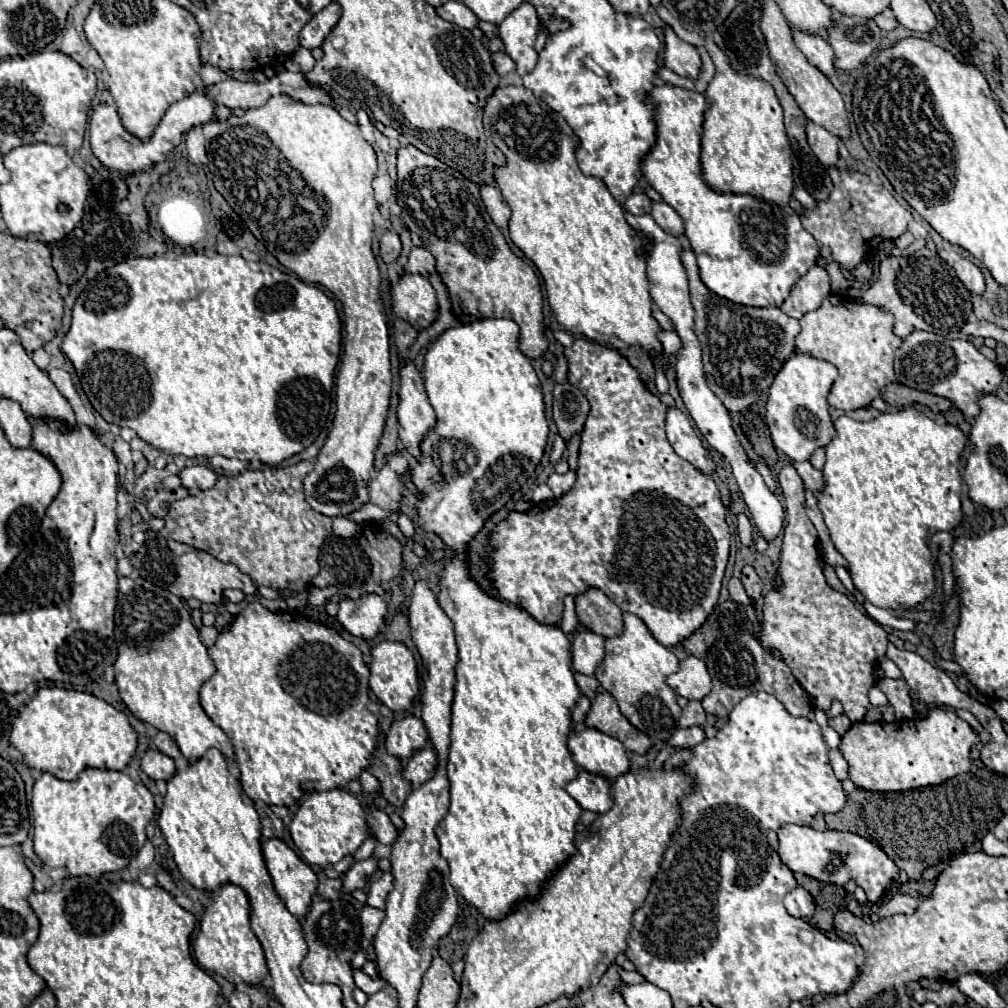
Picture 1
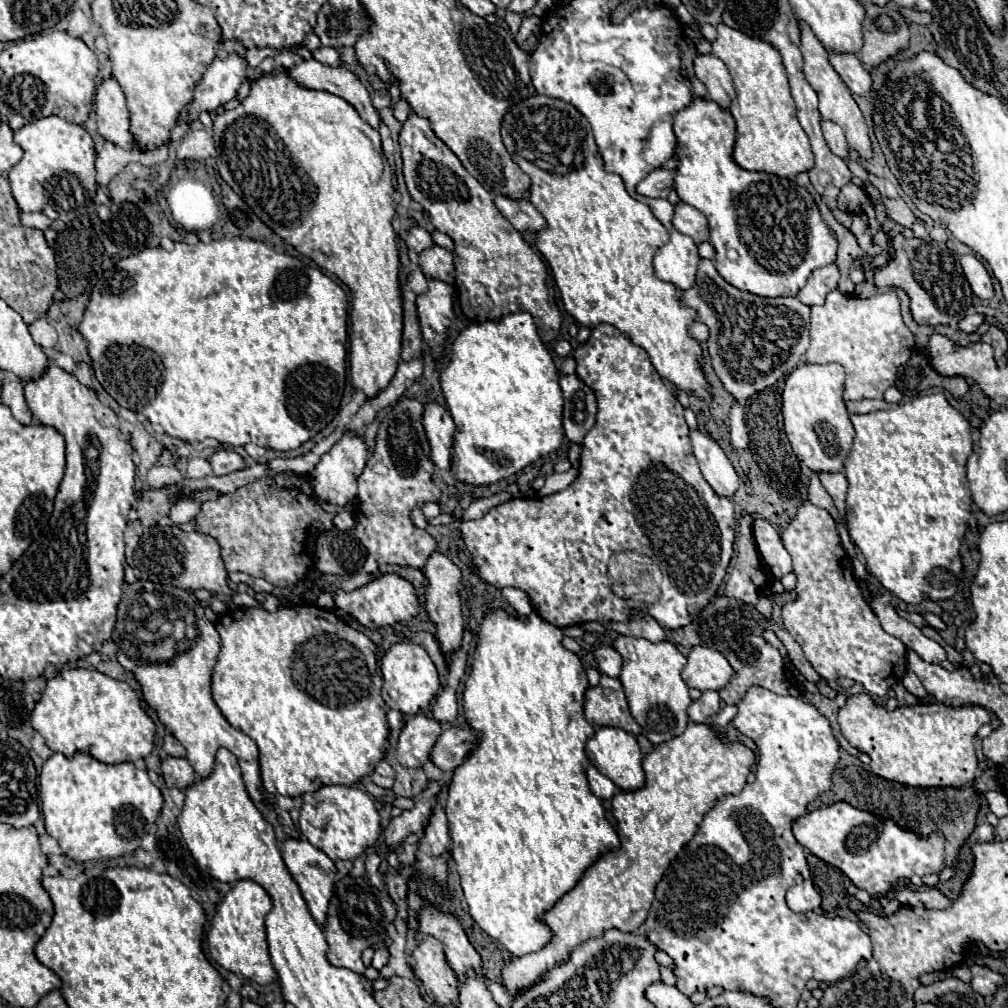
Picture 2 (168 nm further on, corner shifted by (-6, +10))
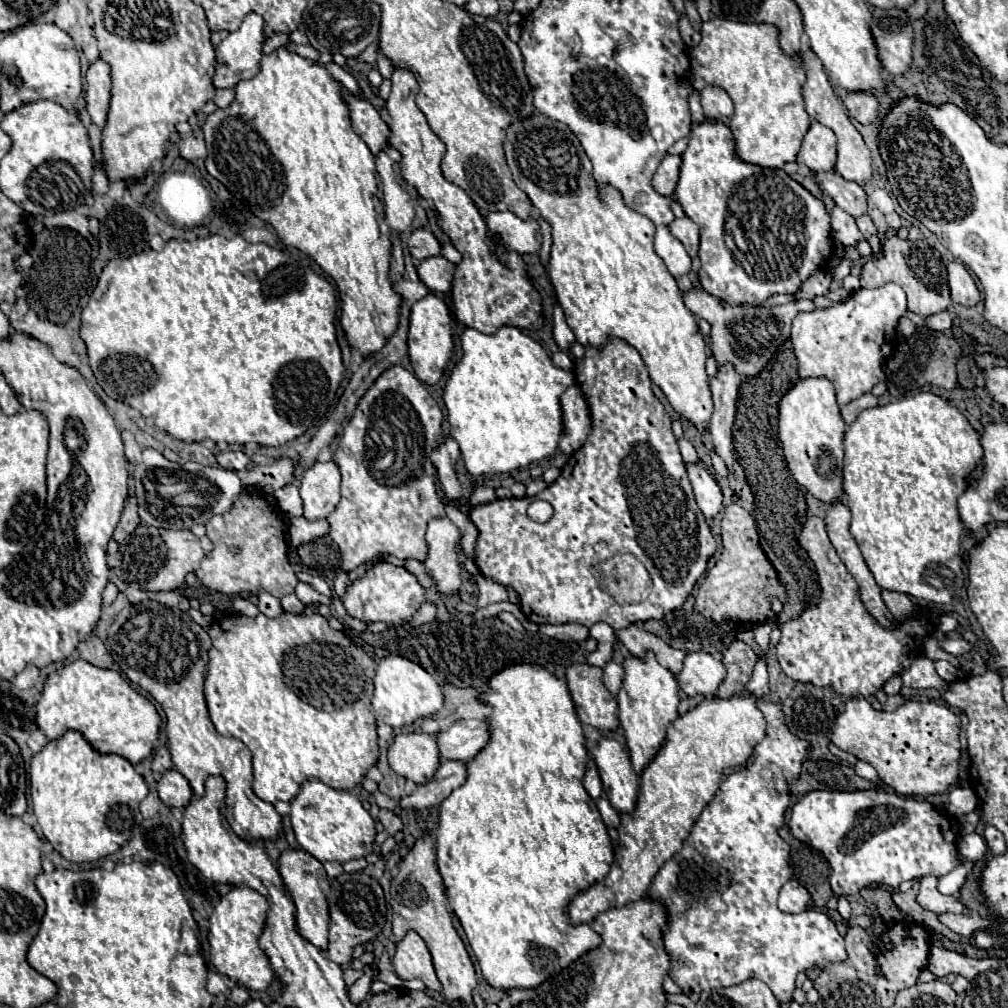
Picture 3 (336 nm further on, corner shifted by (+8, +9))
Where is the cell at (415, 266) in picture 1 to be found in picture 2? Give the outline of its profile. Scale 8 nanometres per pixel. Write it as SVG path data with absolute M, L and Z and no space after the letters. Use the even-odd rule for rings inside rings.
M434 245L432 249L428 249L428 253L422 253L420 267L426 277L440 279L450 285L454 285L454 281L456 281L454 279L454 253L444 247Z

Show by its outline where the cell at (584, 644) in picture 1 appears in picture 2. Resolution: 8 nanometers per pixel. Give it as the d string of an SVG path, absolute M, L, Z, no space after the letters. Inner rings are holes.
M600 647L596 651L596 659L598 659L598 669L602 673L606 673L608 677L618 677L622 671L622 657L616 649L612 647Z

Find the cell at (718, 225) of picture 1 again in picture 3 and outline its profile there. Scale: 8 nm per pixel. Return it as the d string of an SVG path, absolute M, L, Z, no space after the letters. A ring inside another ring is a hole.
M694 124L688 140L674 196L686 216L700 226L698 258L702 262L700 284L704 290L730 304L762 304L772 294L796 292L810 274L828 264L832 256L830 216L818 198L808 194L784 170L768 170L736 160L734 136L724 124Z

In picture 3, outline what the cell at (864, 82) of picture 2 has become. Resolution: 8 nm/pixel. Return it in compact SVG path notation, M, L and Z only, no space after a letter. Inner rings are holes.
M846 92L842 96L842 102L848 108L848 114L860 124L870 124L878 118L878 98L872 92Z

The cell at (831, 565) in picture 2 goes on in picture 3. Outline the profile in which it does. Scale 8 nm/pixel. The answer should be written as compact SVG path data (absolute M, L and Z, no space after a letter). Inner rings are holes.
M806 518L798 544L814 564L820 582L820 600L818 604L806 606L798 618L780 626L782 638L776 644L778 662L786 676L796 682L808 682L818 688L832 686L844 696L874 696L886 680L900 672L904 652L920 652L922 640L932 634L932 624L924 618L910 618L896 630L884 630L878 626L864 610L858 598L858 584L830 544L822 518Z

